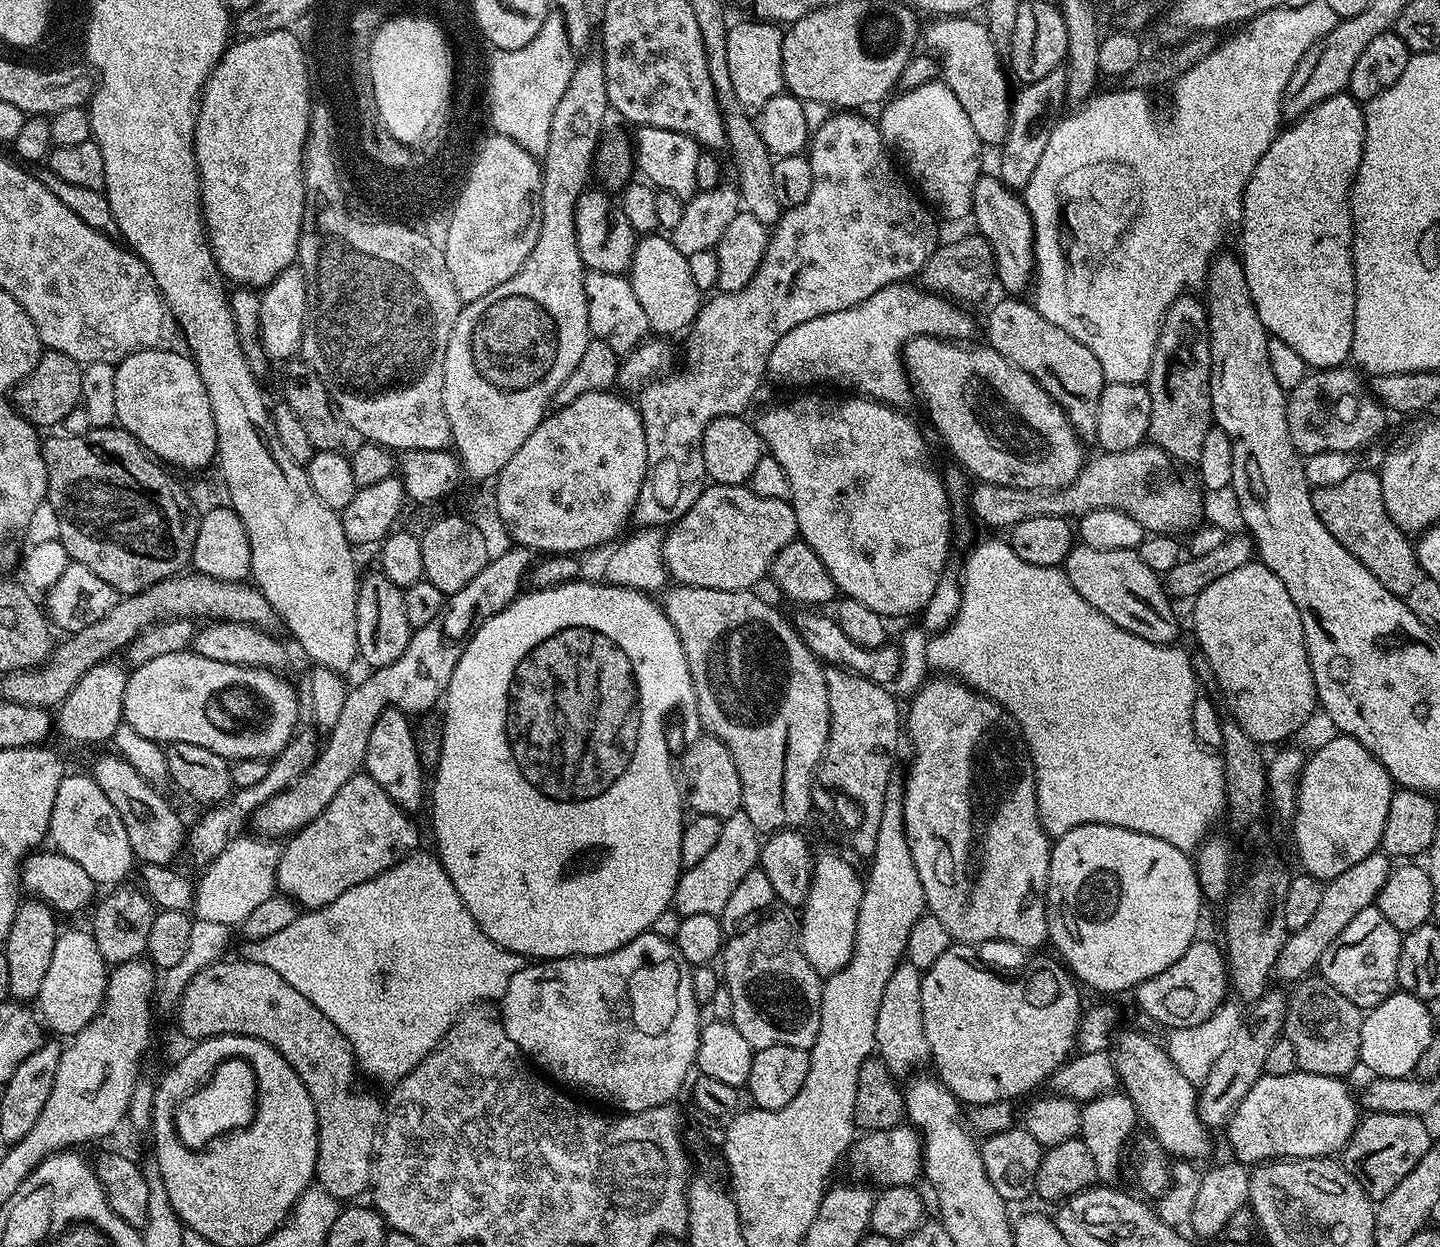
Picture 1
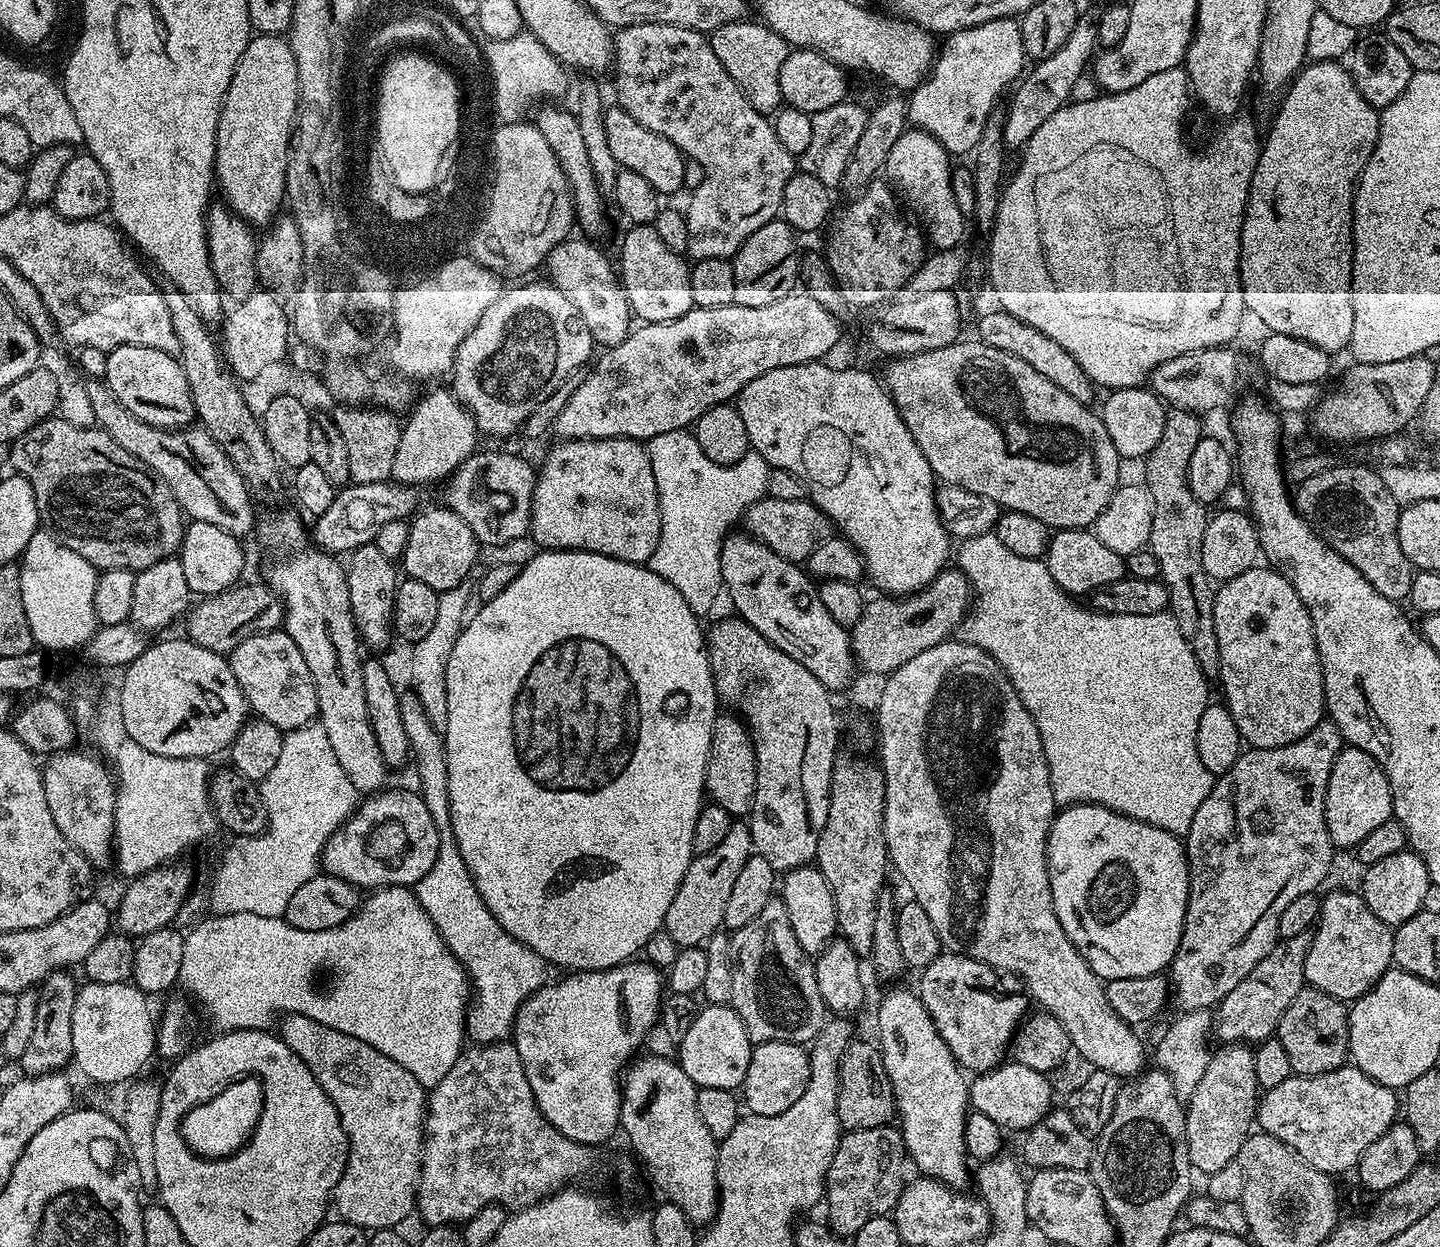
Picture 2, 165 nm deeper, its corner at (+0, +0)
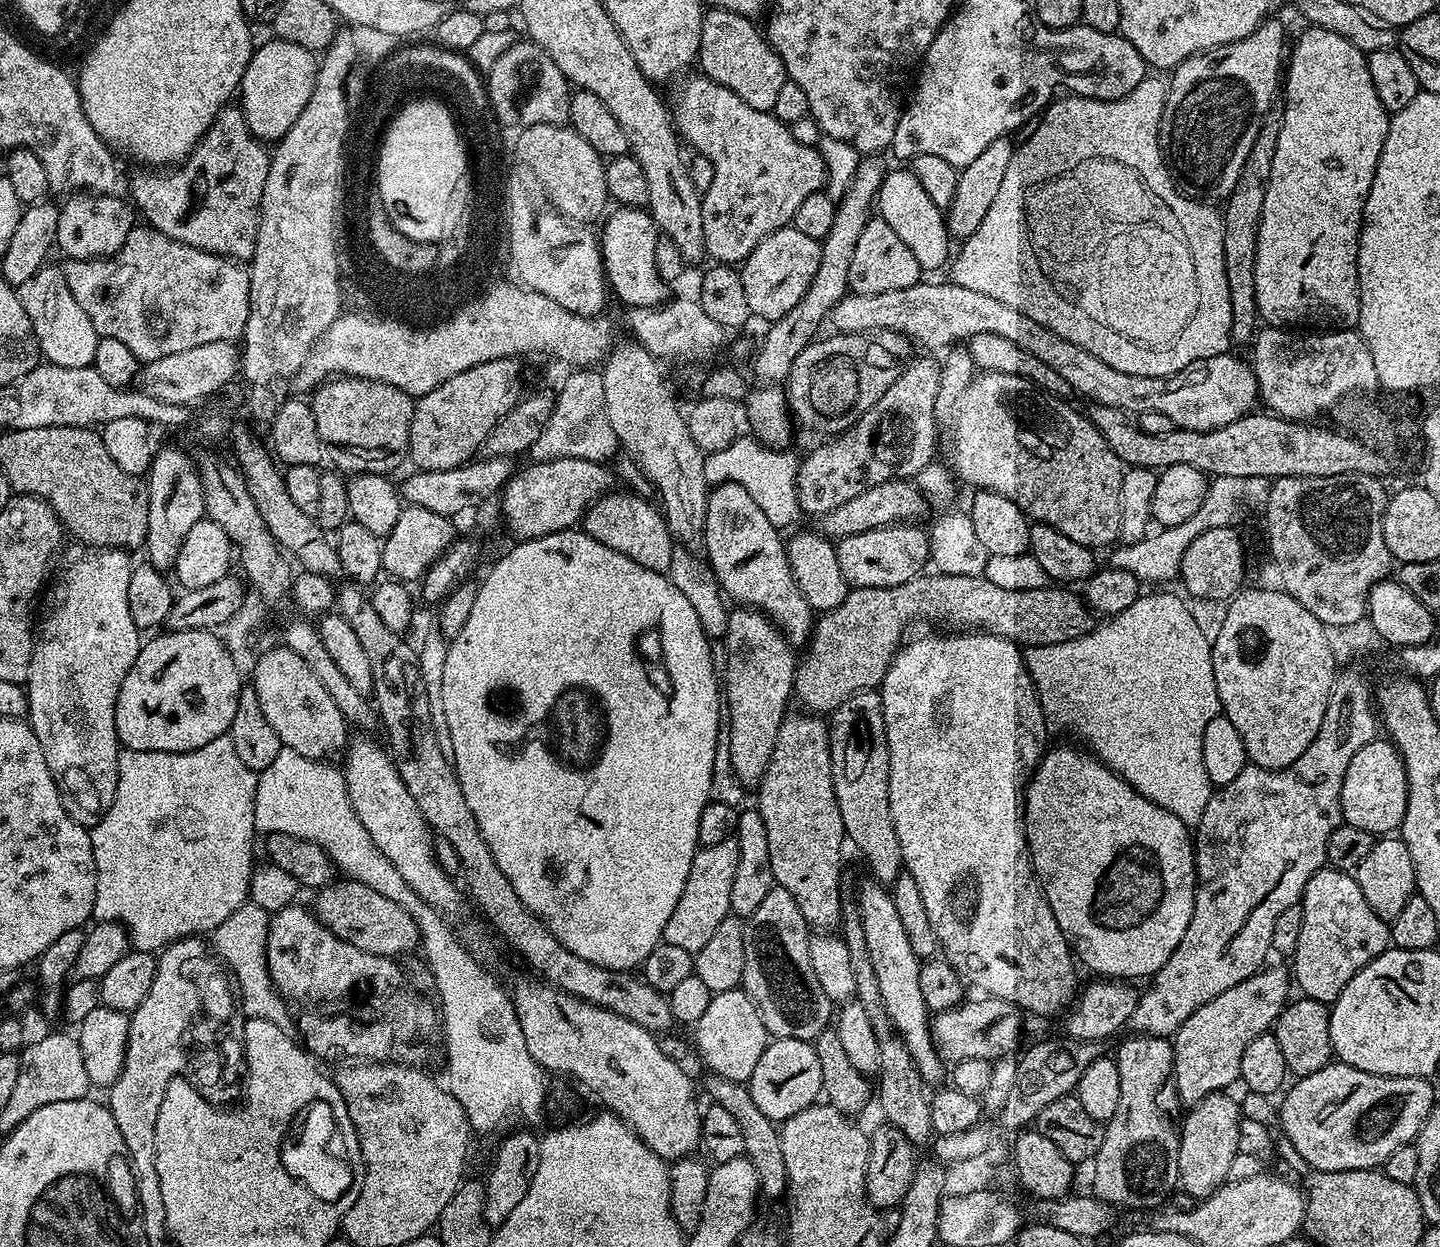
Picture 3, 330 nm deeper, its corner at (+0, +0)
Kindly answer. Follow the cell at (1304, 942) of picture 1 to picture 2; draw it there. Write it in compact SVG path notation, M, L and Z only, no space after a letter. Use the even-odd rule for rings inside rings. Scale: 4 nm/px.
M1311 931L1294 938L1277 939L1270 954L1266 954L1266 958L1262 958L1262 962L1258 962L1258 966L1254 966L1254 970L1250 970L1250 974L1226 994L1214 1012L1214 1036L1220 1039L1221 1045L1259 1042L1275 1033L1282 1014L1286 1014L1286 1006L1290 1006L1306 986L1304 967L1311 941Z

